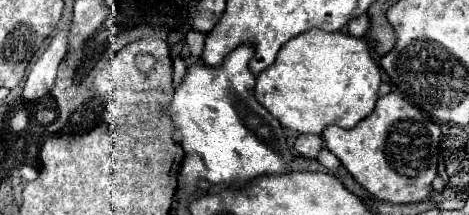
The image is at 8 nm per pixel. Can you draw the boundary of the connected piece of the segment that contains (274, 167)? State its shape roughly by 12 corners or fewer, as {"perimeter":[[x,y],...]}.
{"perimeter":[[252,45],[192,65],[170,103],[196,181],[288,173],[284,129],[254,97]]}

